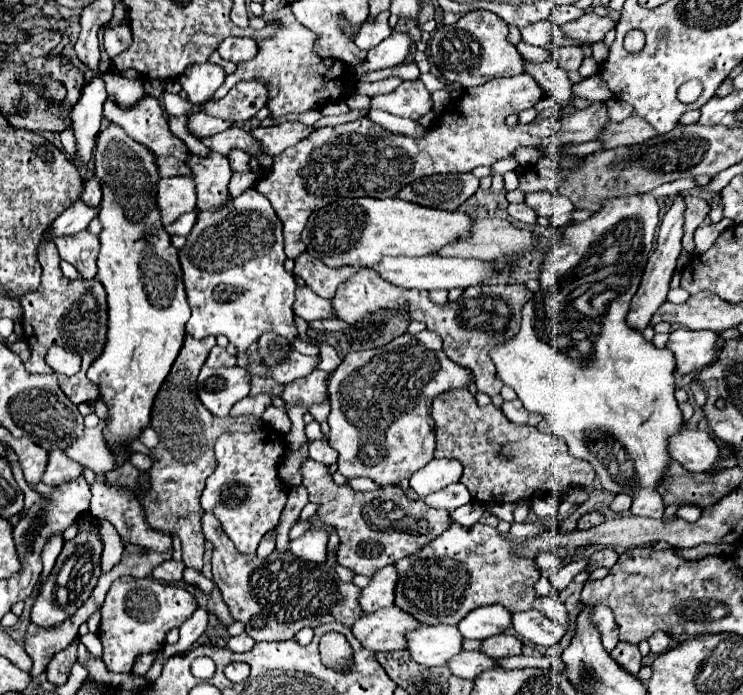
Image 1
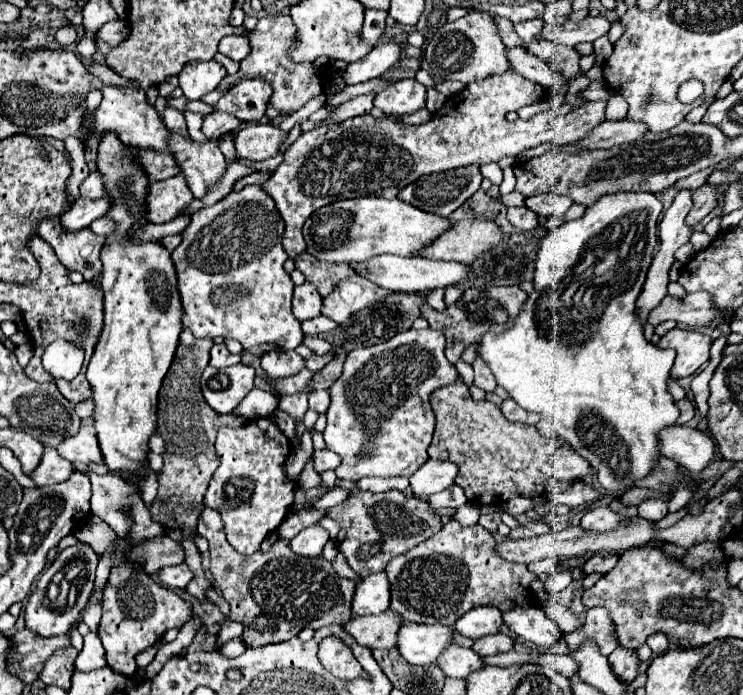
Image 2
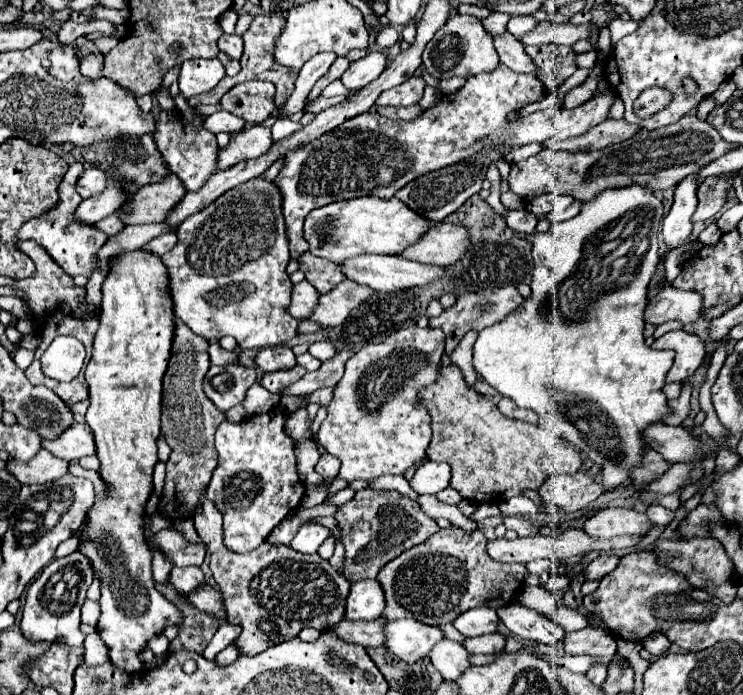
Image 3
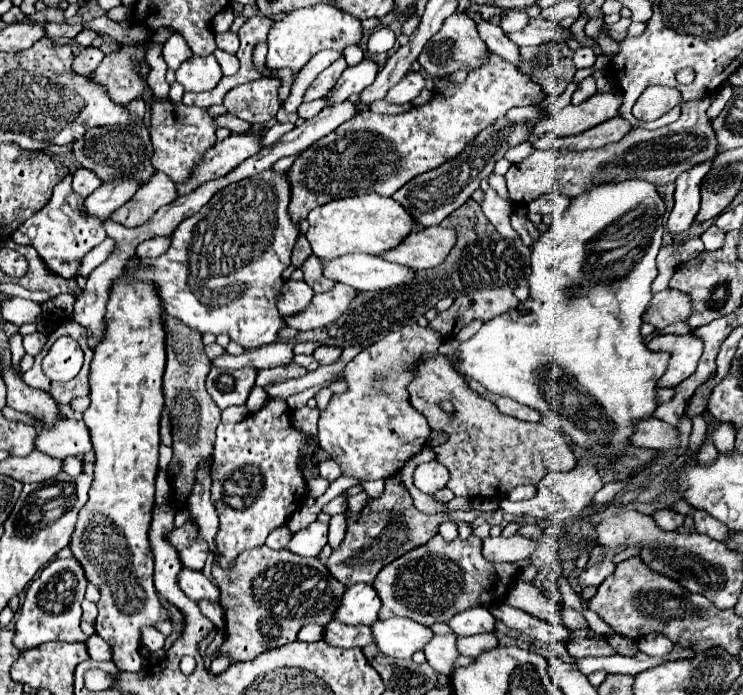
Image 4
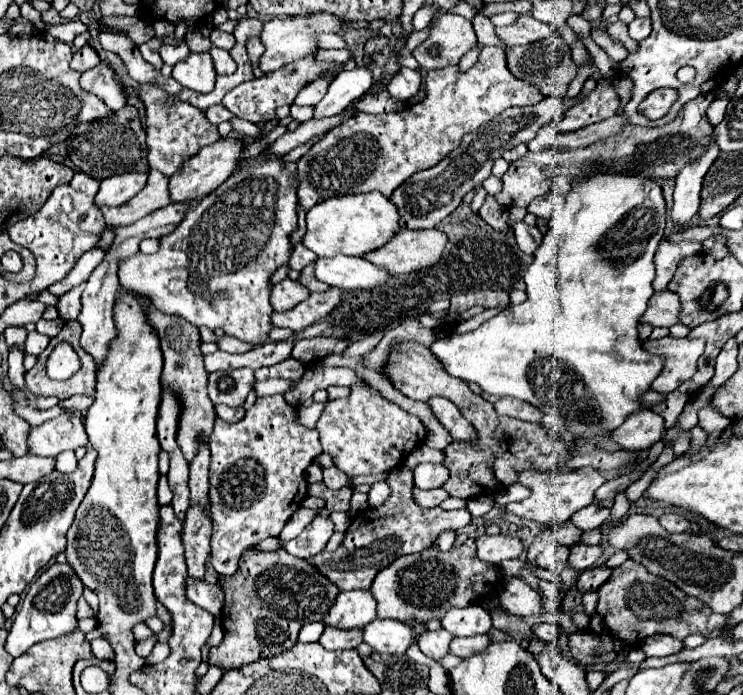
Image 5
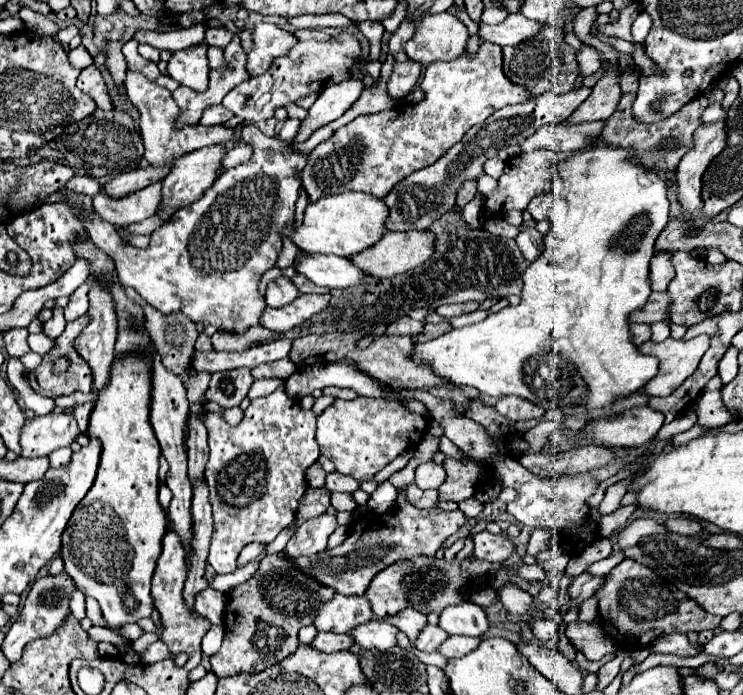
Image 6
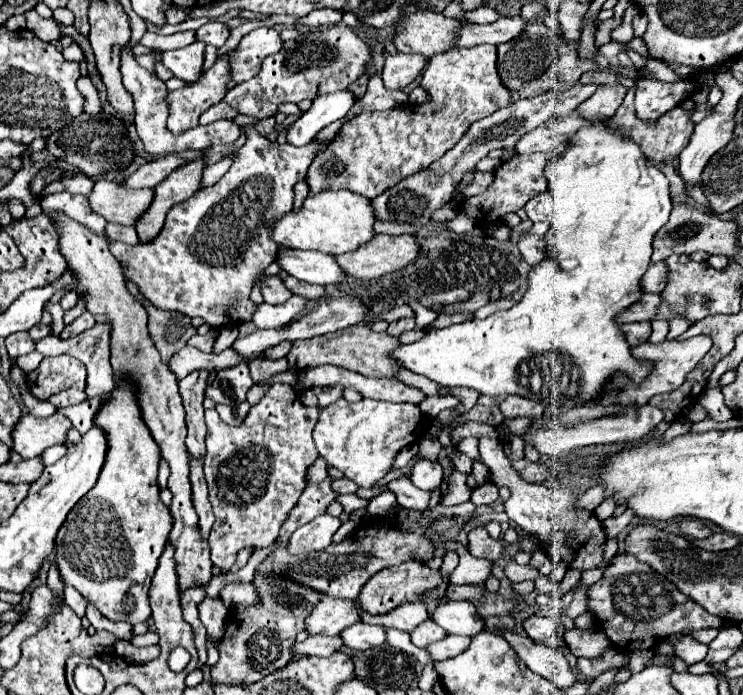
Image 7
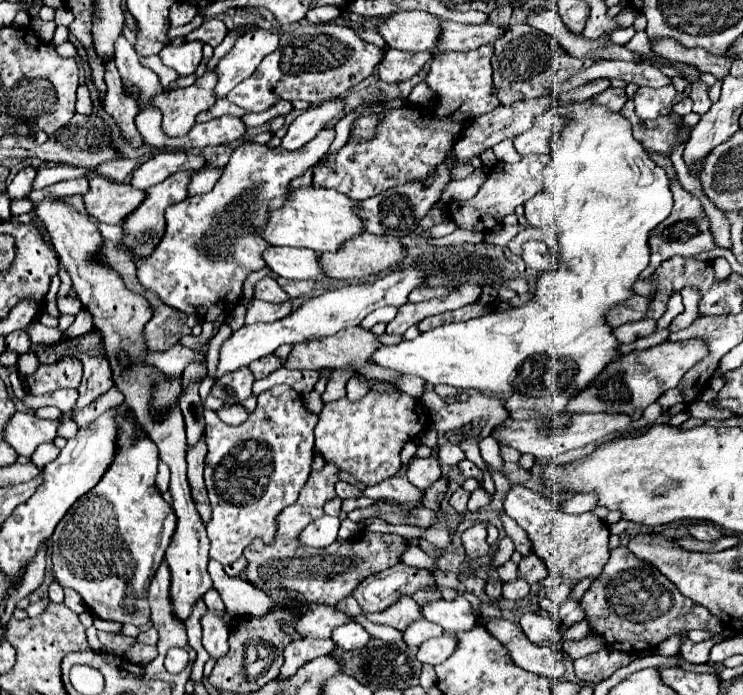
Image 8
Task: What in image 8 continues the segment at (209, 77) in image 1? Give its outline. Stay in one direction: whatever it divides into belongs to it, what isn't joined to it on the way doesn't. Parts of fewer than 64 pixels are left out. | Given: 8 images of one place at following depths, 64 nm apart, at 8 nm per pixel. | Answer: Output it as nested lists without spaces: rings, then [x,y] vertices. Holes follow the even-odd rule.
[[[188,42],[178,48],[166,46],[160,52],[160,58],[168,68],[176,70],[180,76],[190,76],[202,62],[202,46],[204,46],[202,42]]]

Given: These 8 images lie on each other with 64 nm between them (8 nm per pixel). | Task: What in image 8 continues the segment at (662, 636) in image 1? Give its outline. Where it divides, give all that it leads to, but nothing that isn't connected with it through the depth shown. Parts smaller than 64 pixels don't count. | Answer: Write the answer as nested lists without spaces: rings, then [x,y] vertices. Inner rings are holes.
[[[716,634],[714,638],[704,640],[704,642],[700,642],[700,644],[694,644],[692,640],[686,640],[686,642],[682,642],[682,646],[680,646],[680,654],[682,654],[682,658],[684,658],[686,662],[690,662],[690,664],[708,662],[708,652],[710,652],[710,648],[712,648],[714,644],[718,644],[720,640],[722,640],[722,634]]]

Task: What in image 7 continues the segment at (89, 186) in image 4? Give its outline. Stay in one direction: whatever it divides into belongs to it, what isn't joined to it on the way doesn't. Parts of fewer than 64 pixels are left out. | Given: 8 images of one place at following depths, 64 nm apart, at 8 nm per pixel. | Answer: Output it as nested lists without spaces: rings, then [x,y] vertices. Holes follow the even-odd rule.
[[[82,174],[82,176],[64,178],[62,184],[64,184],[64,188],[66,188],[68,192],[72,192],[72,194],[84,194],[84,196],[88,196],[88,192],[92,192],[92,184],[94,184],[94,180]]]

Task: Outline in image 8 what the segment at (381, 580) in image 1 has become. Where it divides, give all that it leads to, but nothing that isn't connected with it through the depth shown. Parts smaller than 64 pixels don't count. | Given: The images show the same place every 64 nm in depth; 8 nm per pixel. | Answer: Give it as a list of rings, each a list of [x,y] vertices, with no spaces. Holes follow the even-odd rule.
[[[316,604],[314,610],[298,620],[296,632],[304,638],[330,638],[334,628],[348,622],[352,622],[352,616],[338,610],[334,604]]]

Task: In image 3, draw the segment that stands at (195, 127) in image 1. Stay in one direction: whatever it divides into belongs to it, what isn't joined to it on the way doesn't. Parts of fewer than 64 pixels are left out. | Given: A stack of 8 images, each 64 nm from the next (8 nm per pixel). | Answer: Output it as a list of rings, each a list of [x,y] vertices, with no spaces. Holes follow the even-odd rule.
[[[220,110],[204,120],[204,128],[208,132],[240,132],[244,128],[244,120],[226,110]]]

